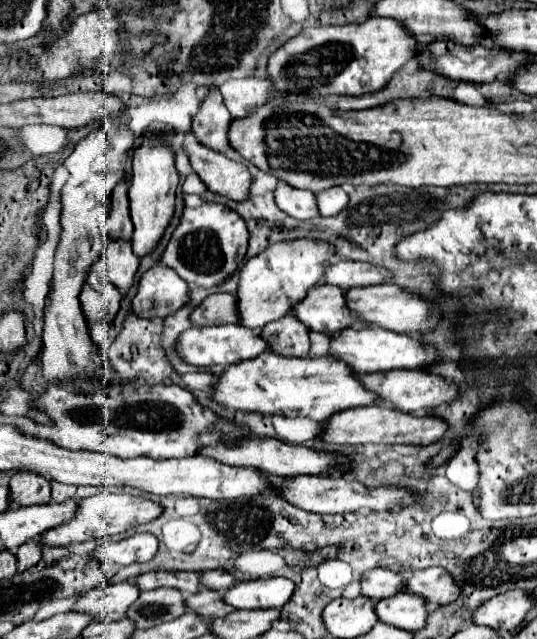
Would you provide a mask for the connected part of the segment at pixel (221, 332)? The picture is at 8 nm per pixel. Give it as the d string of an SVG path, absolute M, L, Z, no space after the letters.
M224 324L224 326L212 326L212 328L188 328L174 342L174 350L178 358L182 358L186 364L206 368L212 364L230 366L230 364L238 364L240 360L256 358L258 354L268 350L268 344L254 330L248 330L242 324Z

